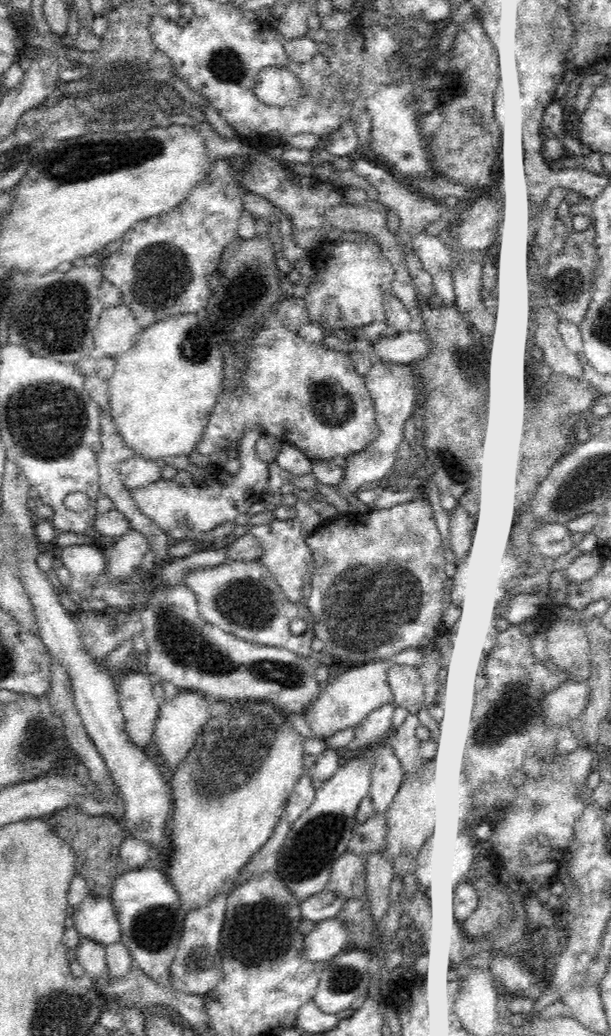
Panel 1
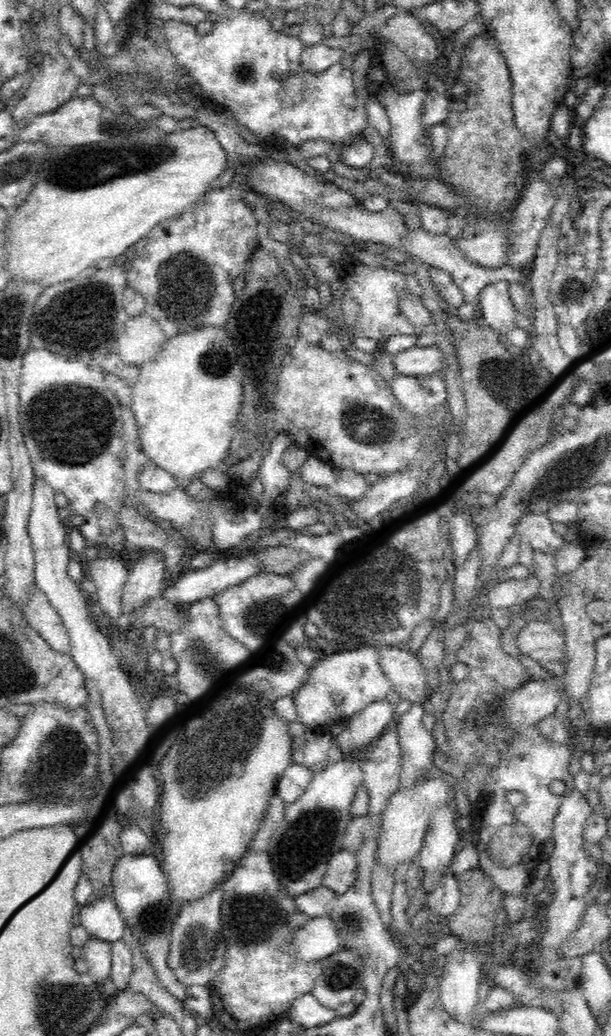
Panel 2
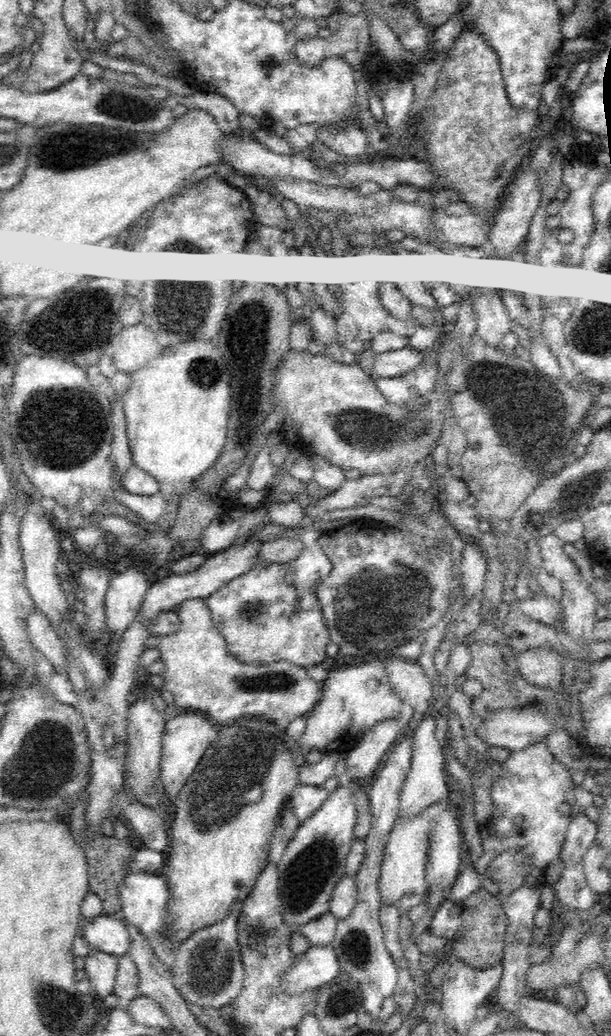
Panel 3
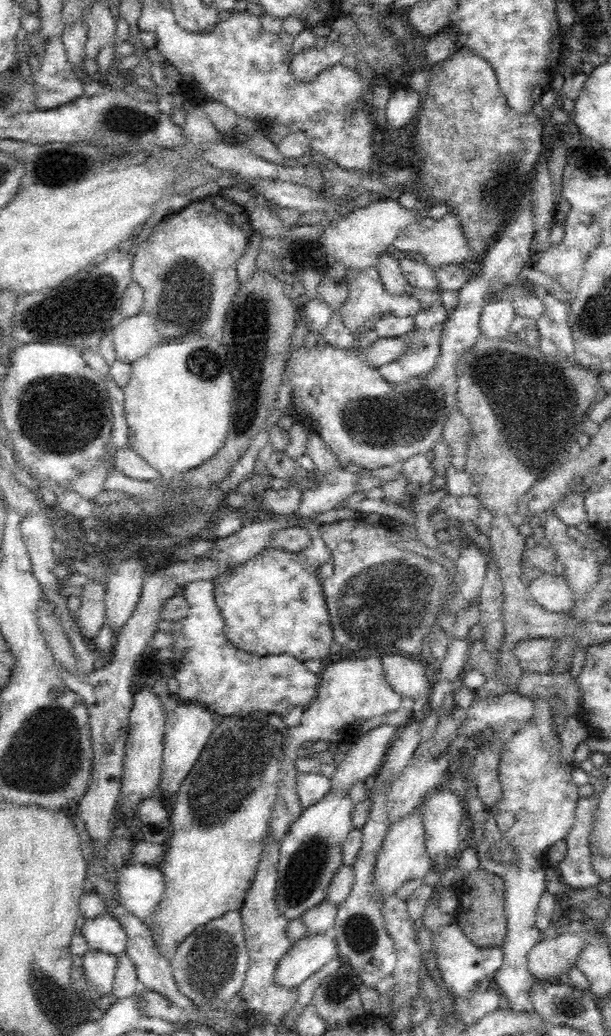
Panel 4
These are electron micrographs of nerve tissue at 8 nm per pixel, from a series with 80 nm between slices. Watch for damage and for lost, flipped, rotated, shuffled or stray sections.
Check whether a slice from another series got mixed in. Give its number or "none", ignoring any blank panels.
none

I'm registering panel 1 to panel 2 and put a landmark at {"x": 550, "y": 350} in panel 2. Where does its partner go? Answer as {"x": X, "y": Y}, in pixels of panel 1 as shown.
{"x": 553, "y": 339}

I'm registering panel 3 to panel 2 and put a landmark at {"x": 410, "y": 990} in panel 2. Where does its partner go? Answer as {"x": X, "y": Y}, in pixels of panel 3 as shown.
{"x": 412, "y": 1016}

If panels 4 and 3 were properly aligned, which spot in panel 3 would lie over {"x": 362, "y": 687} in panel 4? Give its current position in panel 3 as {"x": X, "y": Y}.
{"x": 362, "y": 689}

